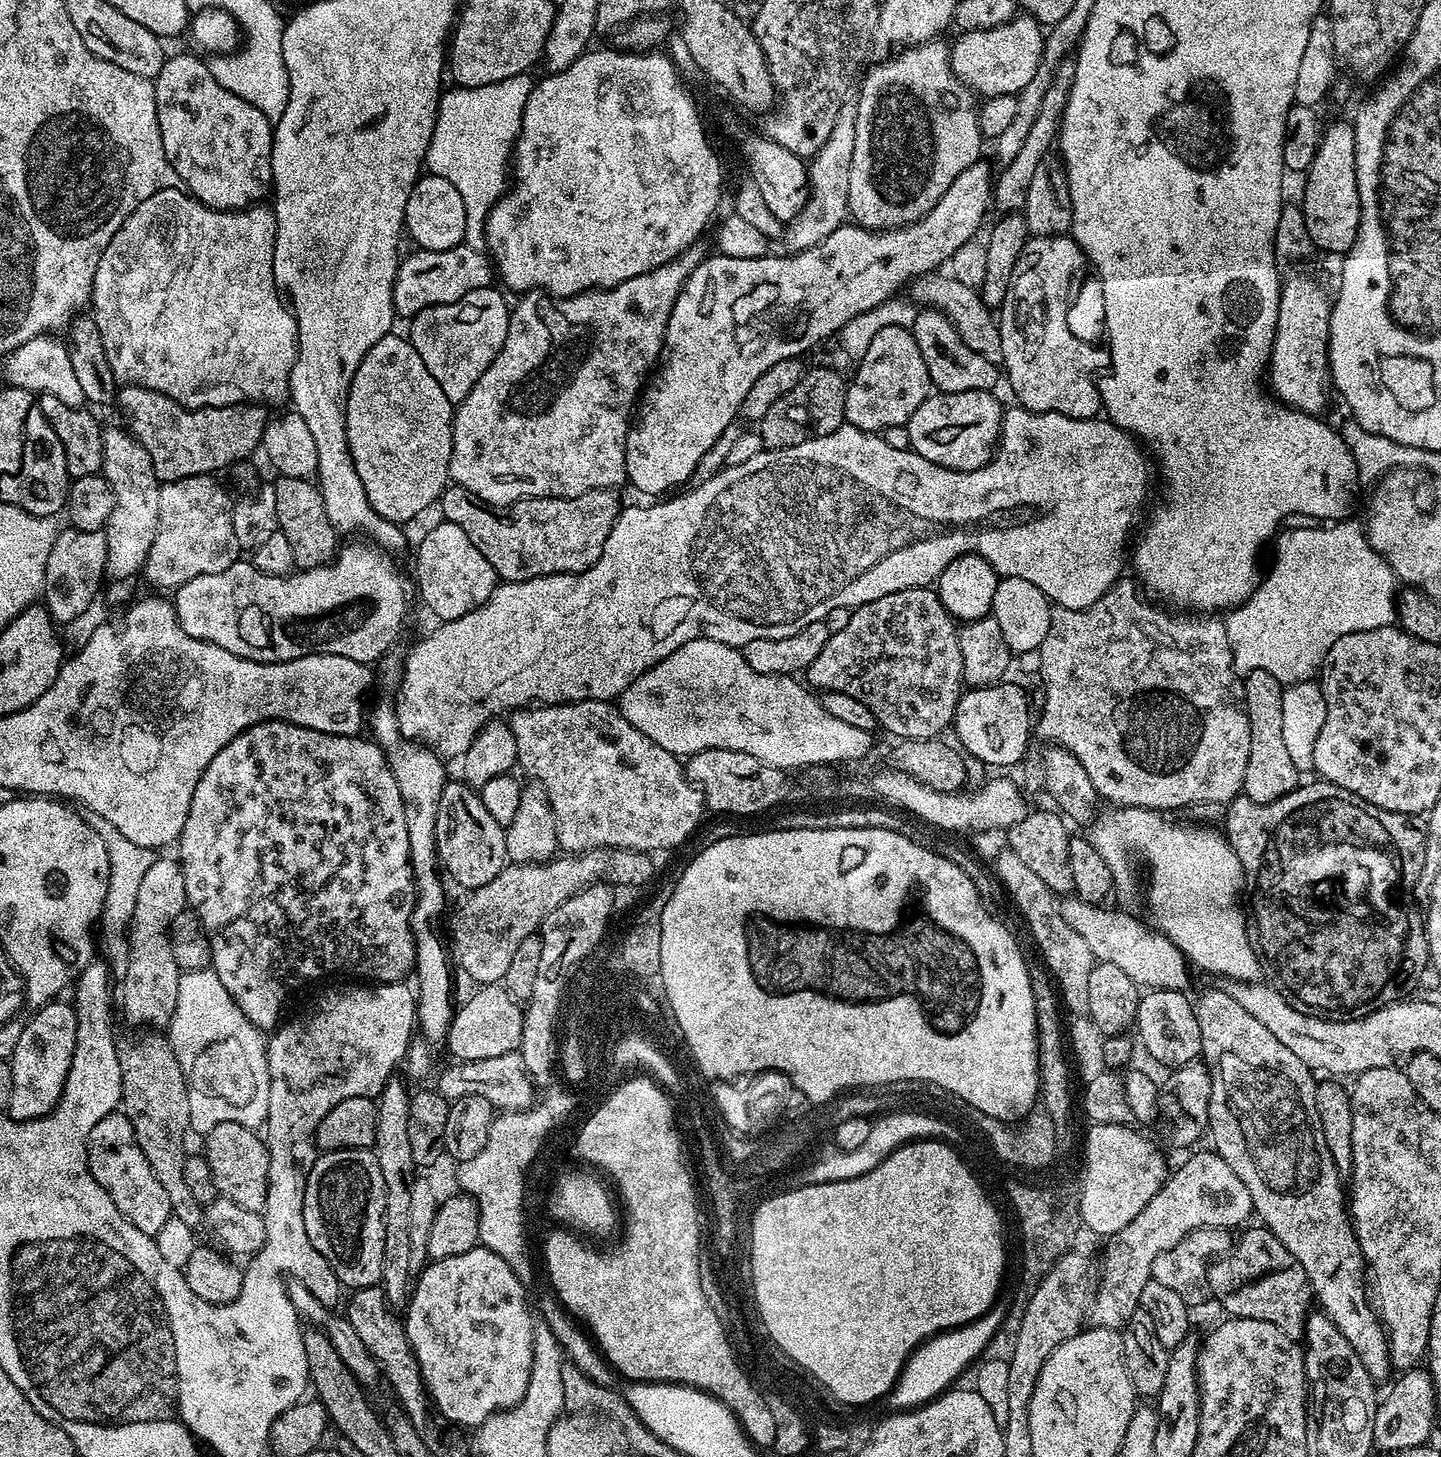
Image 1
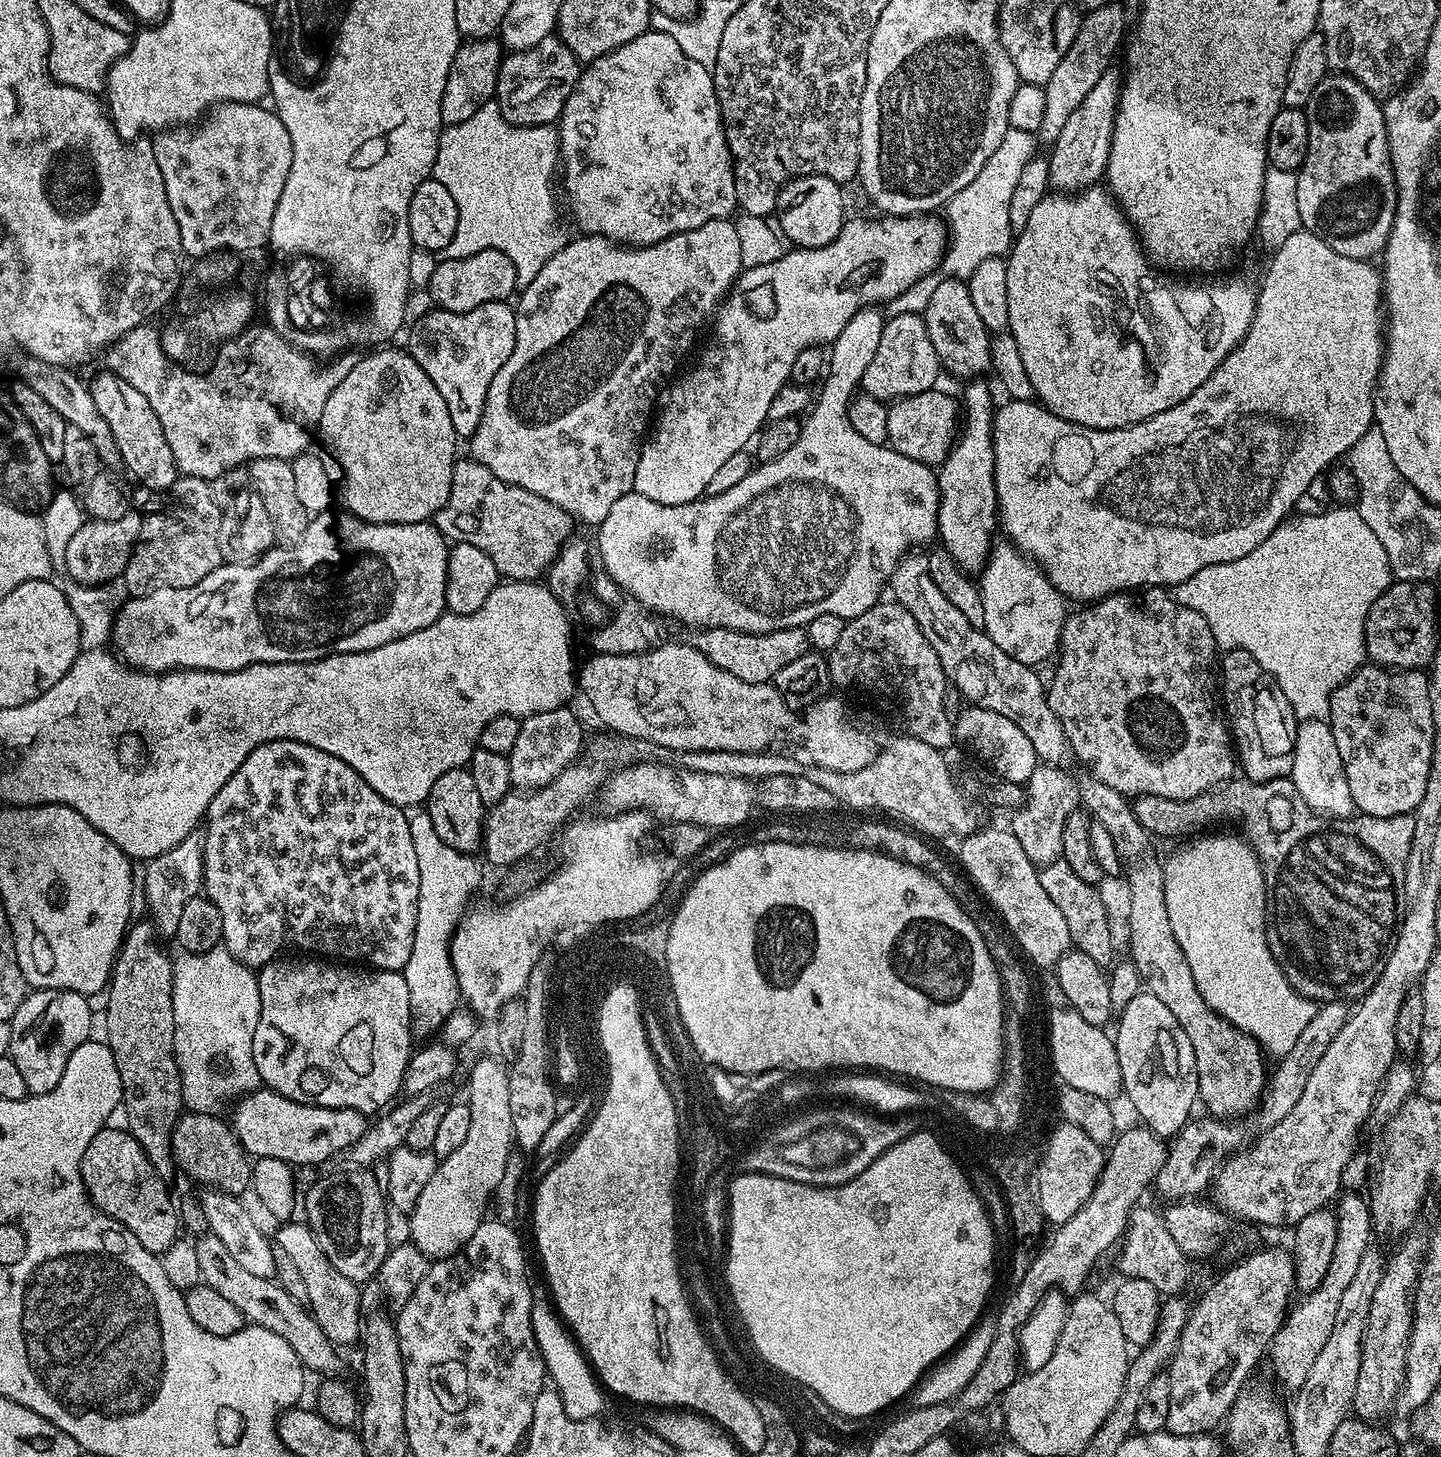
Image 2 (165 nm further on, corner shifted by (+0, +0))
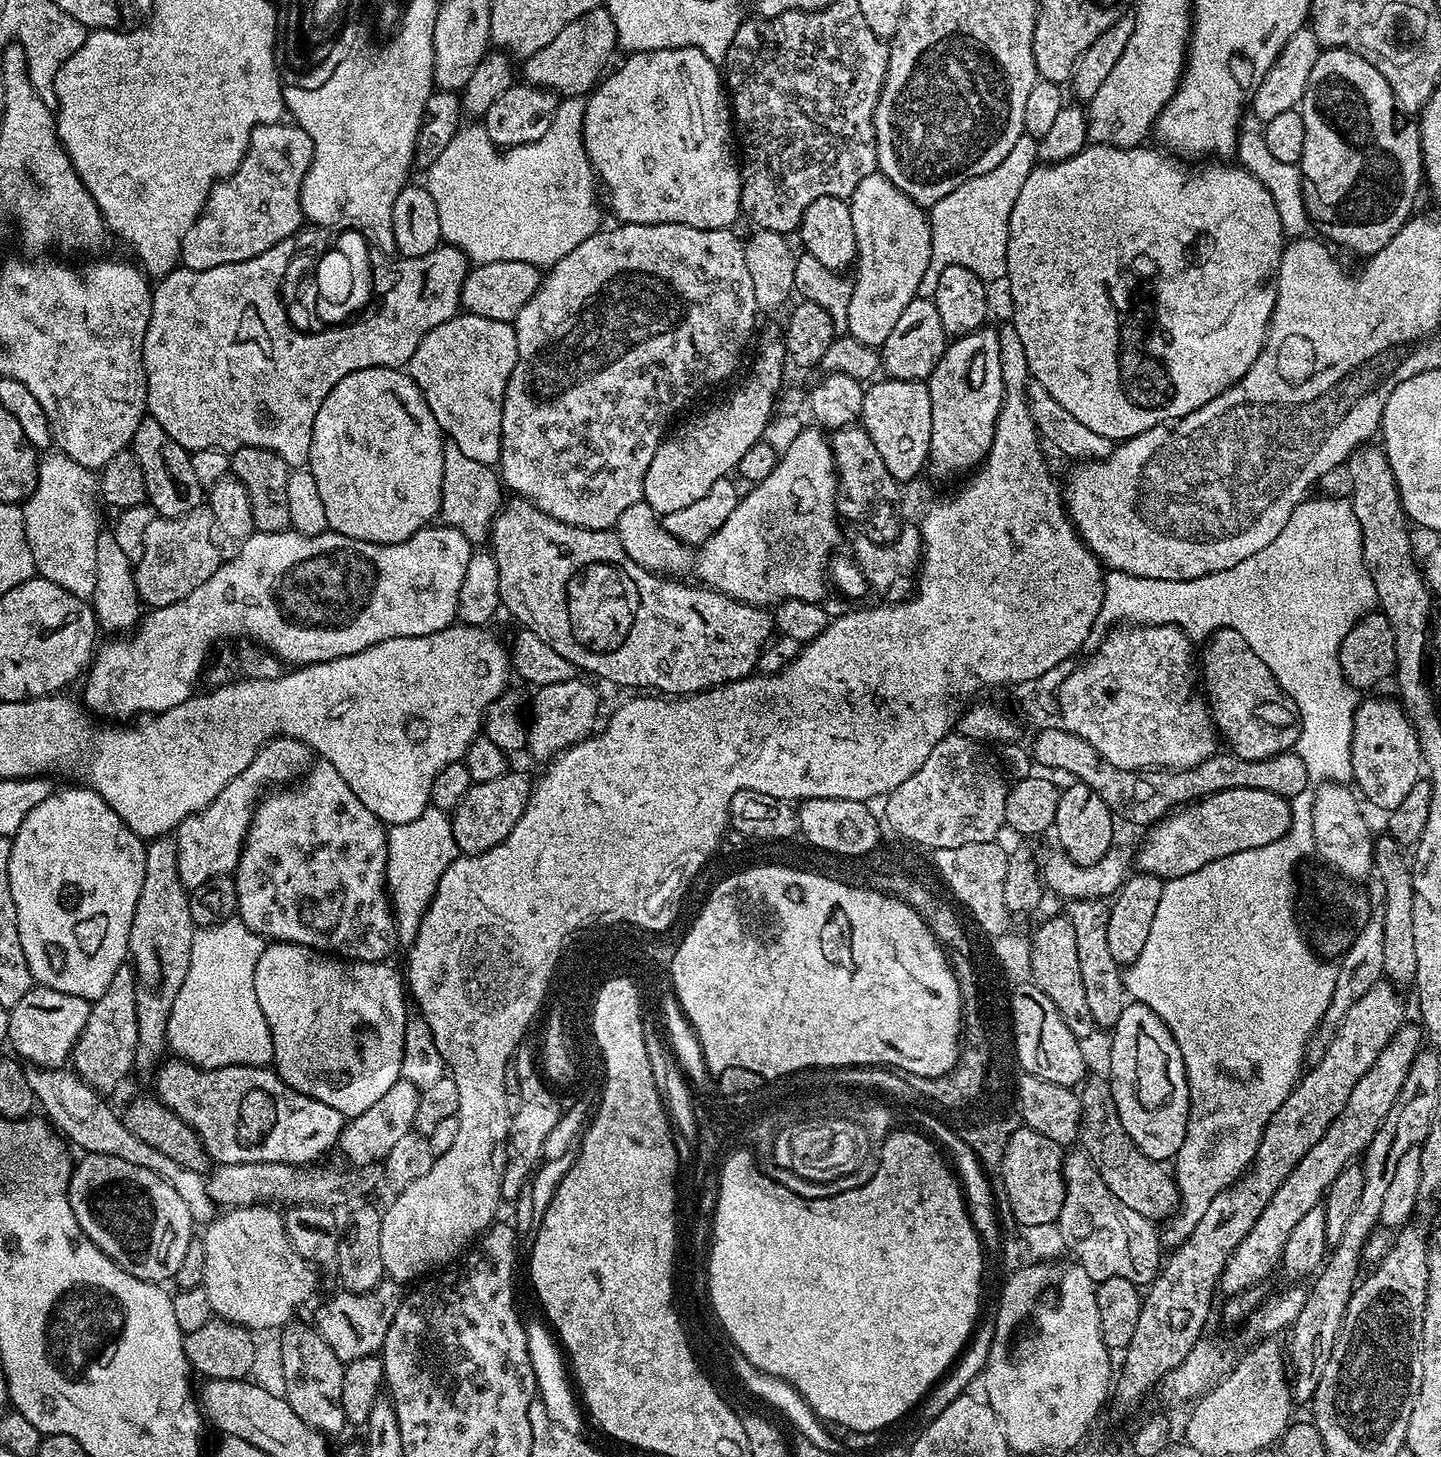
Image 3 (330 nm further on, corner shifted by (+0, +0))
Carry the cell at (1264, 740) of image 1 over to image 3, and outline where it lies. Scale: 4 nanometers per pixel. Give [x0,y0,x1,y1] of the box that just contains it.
[1202,628,1300,760]

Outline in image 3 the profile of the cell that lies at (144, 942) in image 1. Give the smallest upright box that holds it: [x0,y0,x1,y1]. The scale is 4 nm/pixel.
[174,736,314,890]

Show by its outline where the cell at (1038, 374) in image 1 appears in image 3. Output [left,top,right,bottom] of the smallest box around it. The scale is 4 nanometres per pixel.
[1006,143,1286,442]

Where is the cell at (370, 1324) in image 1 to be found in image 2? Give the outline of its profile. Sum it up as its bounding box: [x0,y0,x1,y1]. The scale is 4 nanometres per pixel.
[274,1220,362,1347]

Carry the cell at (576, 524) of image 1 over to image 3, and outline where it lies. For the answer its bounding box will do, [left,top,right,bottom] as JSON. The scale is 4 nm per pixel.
[440,439,502,542]

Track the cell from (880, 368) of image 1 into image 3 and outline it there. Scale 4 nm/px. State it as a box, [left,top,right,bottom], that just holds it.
[878,298,946,380]

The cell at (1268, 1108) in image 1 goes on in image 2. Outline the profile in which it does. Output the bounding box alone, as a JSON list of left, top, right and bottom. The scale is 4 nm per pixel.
[1078,784,1266,1118]

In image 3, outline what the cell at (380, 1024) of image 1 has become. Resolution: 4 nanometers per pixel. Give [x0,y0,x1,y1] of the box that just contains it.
[254,942,410,1118]

